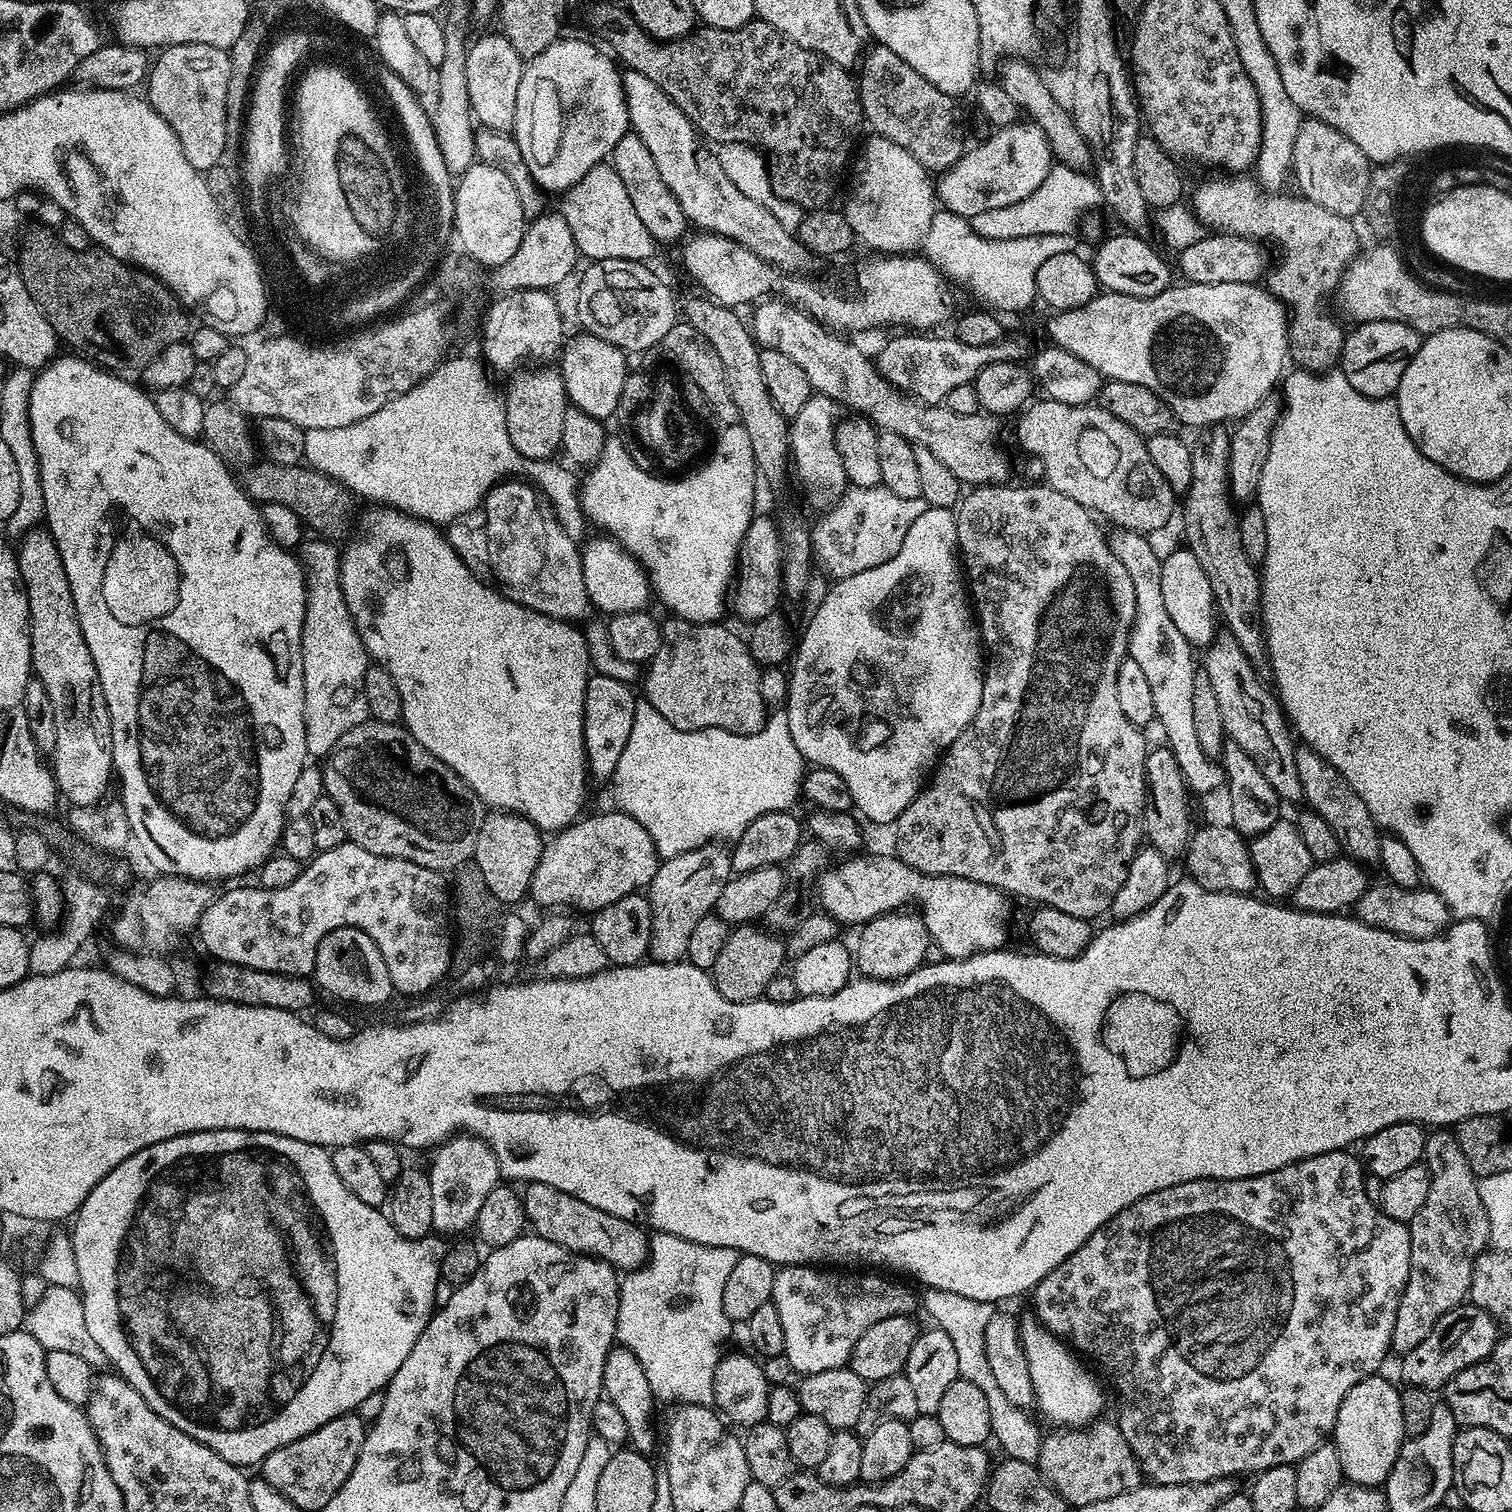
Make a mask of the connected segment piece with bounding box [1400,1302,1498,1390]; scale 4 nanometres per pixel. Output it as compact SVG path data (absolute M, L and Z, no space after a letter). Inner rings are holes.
M1471 1302L1459 1304L1438 1318L1434 1330L1430 1330L1430 1334L1426 1334L1426 1338L1422 1338L1414 1350L1403 1353L1401 1360L1404 1361L1400 1364L1400 1372L1404 1375L1403 1383L1429 1390L1443 1389L1454 1378L1454 1374L1488 1357L1490 1350L1494 1350L1497 1339L1498 1325L1490 1314L1486 1314L1486 1310Z

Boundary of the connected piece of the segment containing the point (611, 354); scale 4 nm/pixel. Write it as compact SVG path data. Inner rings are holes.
M581 331L579 335L573 340L571 337L565 343L558 357L558 367L564 379L569 405L578 410L586 410L590 418L611 421L611 416L615 417L620 407L622 386L630 371L629 357L623 348L614 346L594 334Z

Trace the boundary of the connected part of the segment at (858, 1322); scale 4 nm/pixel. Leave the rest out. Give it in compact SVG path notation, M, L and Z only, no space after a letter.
M785 1264L776 1268L774 1290L770 1301L778 1306L778 1314L782 1318L782 1331L786 1337L784 1356L789 1359L793 1373L801 1377L810 1374L822 1374L822 1370L834 1370L845 1367L852 1359L854 1345L858 1338L874 1326L874 1322L882 1322L882 1318L915 1313L918 1308L918 1296L899 1279L887 1280L884 1274L868 1274L859 1276L856 1270L825 1270L810 1264Z

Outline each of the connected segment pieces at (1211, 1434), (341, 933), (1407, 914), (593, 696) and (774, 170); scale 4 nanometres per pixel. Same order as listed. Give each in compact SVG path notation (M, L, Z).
M1348 1150L1338 1152L1327 1152L1318 1154L1314 1158L1306 1158L1294 1162L1290 1166L1282 1166L1278 1170L1270 1170L1270 1174L1258 1174L1250 1178L1241 1180L1195 1180L1194 1182L1178 1182L1178 1186L1166 1186L1166 1190L1154 1190L1154 1194L1146 1194L1138 1202L1126 1206L1110 1222L1106 1222L1062 1266L1054 1266L1042 1282L1038 1282L1034 1289L1036 1296L1035 1319L1039 1320L1053 1336L1059 1337L1067 1342L1081 1357L1087 1358L1093 1365L1100 1367L1099 1375L1112 1383L1112 1388L1116 1391L1116 1416L1115 1424L1120 1427L1122 1438L1132 1447L1132 1453L1137 1463L1140 1464L1141 1473L1151 1483L1154 1484L1205 1484L1211 1480L1226 1480L1239 1477L1239 1472L1252 1472L1259 1474L1268 1468L1273 1468L1279 1464L1295 1465L1310 1450L1314 1450L1319 1444L1325 1443L1326 1437L1331 1433L1333 1426L1338 1418L1338 1406L1342 1406L1342 1398L1358 1386L1368 1376L1375 1376L1381 1371L1380 1367L1384 1364L1384 1359L1390 1356L1392 1346L1392 1335L1394 1334L1394 1318L1398 1318L1398 1302L1404 1293L1404 1287L1410 1278L1410 1230L1408 1224L1403 1220L1395 1220L1380 1211L1379 1207L1368 1197L1364 1189L1365 1169L1359 1159L1352 1157L1353 1153Z
M336 928L318 942L312 976L321 993L329 992L334 999L345 1000L348 1004L384 1004L394 996L390 970L386 970L382 950L378 950L370 934L357 928Z
M1391 882L1383 883L1373 883L1358 898L1354 905L1356 919L1366 922L1372 928L1381 928L1387 932L1415 940L1425 940L1431 936L1437 936L1448 927L1450 913L1446 902L1442 902L1442 898L1437 892L1433 892L1427 886L1400 888Z
M592 674L588 677L586 698L584 699L584 745L586 746L588 771L593 781L611 781L612 775L616 773L618 758L622 758L622 752L626 750L626 742L632 740L630 730L634 730L634 710L638 703L638 696L636 697L632 690L634 690L632 684L623 684L618 678L599 674Z
M620 3L594 5L588 12L588 24L609 44L607 47L610 49L611 55L625 69L632 69L640 74L644 74L647 78L650 78L650 81L656 83L677 104L678 109L682 110L682 114L686 114L688 121L693 124L697 133L705 141L713 140L713 145L716 146L722 144L749 144L752 148L763 153L768 165L768 178L772 181L772 193L779 200L784 200L788 204L794 204L801 210L827 208L833 203L832 195L835 194L836 187L840 184L840 175L843 172L843 176L845 175L846 169L853 159L854 149L858 144L856 135L860 132L860 124L862 128L862 125L865 123L864 111L860 105L860 89L853 73L849 69L830 62L827 58L819 56L814 50L810 50L806 46L798 46L798 42L790 42L790 38L786 38L781 32L774 30L774 26L770 26L765 20L759 18L749 20L741 28L700 26L689 32L688 35L683 36L680 40L663 41L656 40L650 34L646 34L646 30L642 30L642 26L638 26L638 22L633 18L627 7Z

